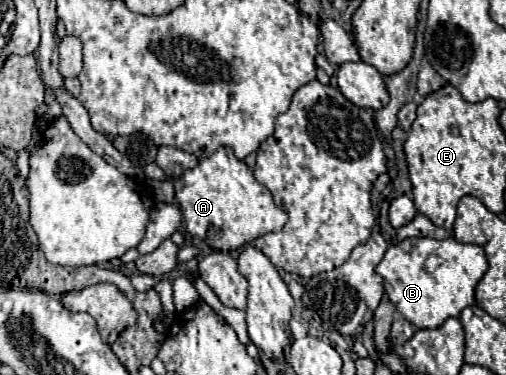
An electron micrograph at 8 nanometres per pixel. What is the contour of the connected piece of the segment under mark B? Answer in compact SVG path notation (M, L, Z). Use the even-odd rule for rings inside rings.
M411 238L385 252L381 264L377 266L377 274L383 276L385 292L397 312L417 328L433 330L447 318L457 318L463 308L475 304L475 288L487 268L489 262L485 250L477 244L463 244L455 238ZM431 254L437 254L443 260L443 264L433 272L425 270L425 260Z

